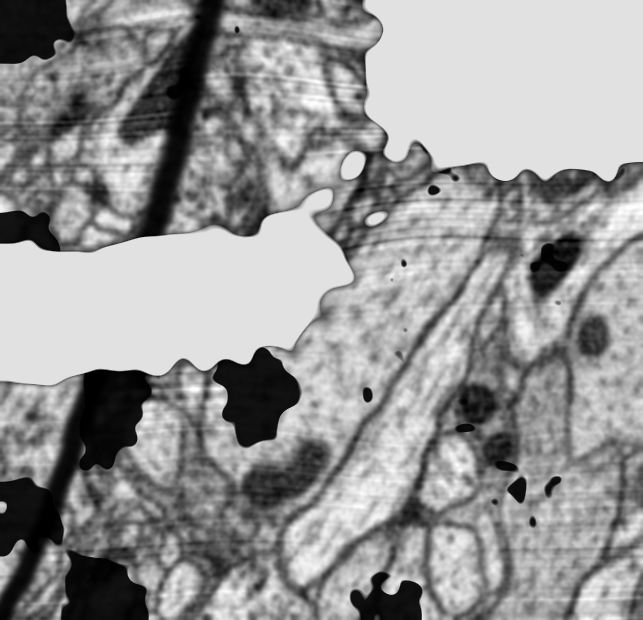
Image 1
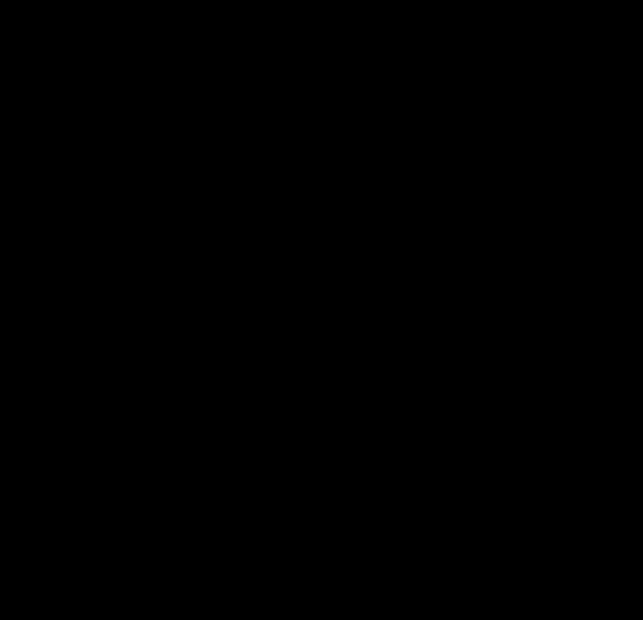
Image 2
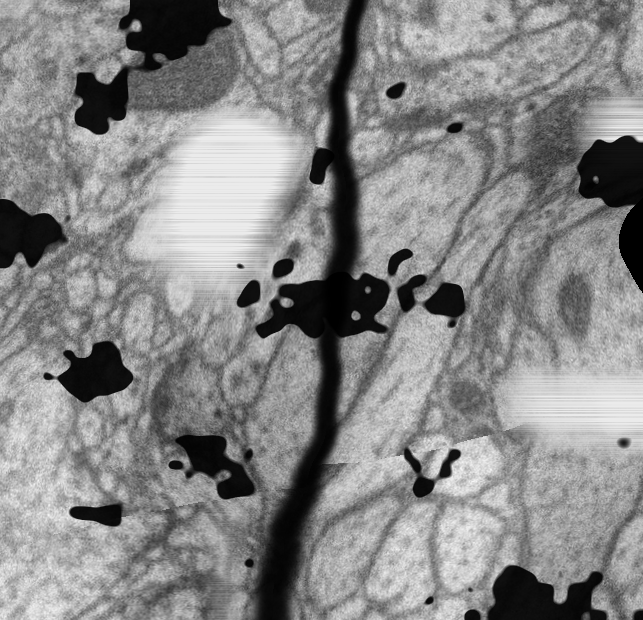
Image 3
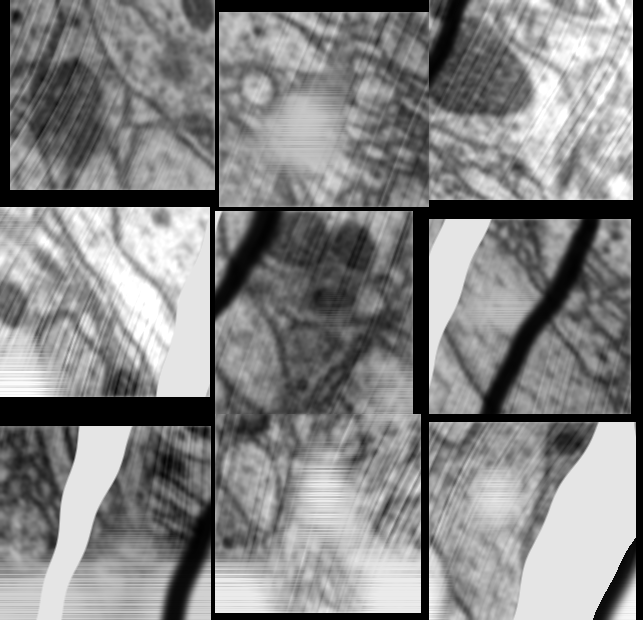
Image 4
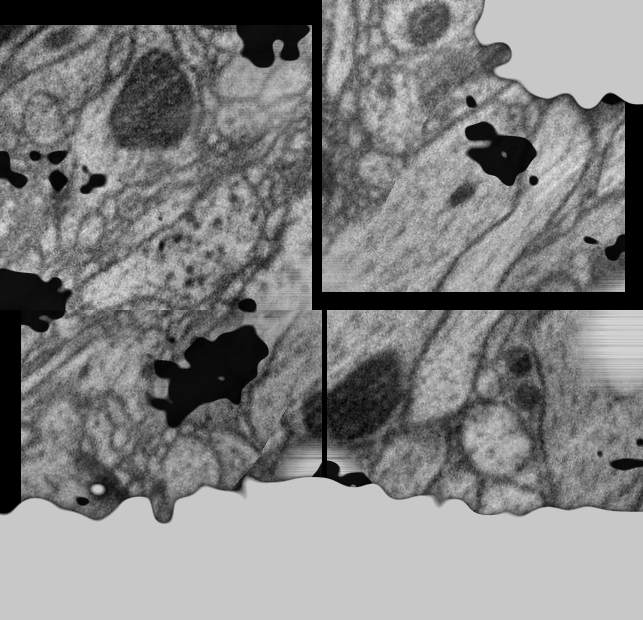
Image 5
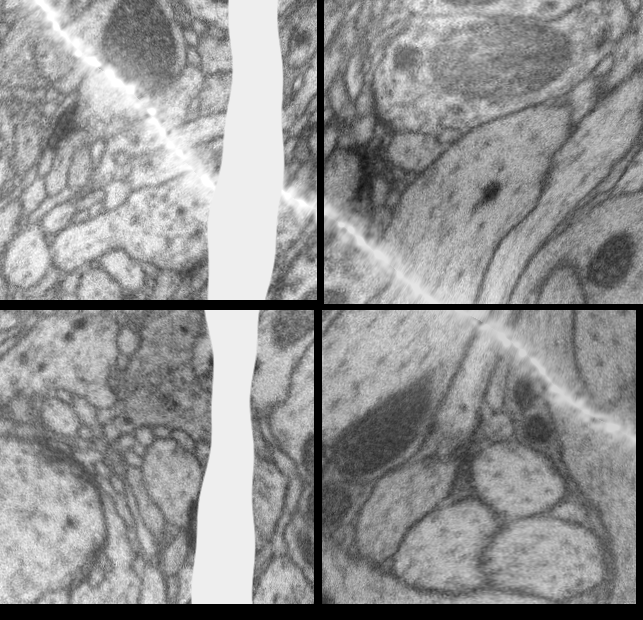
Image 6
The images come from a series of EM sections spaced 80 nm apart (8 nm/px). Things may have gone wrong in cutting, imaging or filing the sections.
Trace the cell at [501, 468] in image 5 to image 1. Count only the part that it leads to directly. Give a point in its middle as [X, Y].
[451, 477]

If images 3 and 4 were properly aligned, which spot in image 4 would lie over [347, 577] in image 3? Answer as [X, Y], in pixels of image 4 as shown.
[247, 393]

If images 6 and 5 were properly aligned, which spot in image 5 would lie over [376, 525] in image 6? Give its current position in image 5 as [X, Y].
[394, 485]

